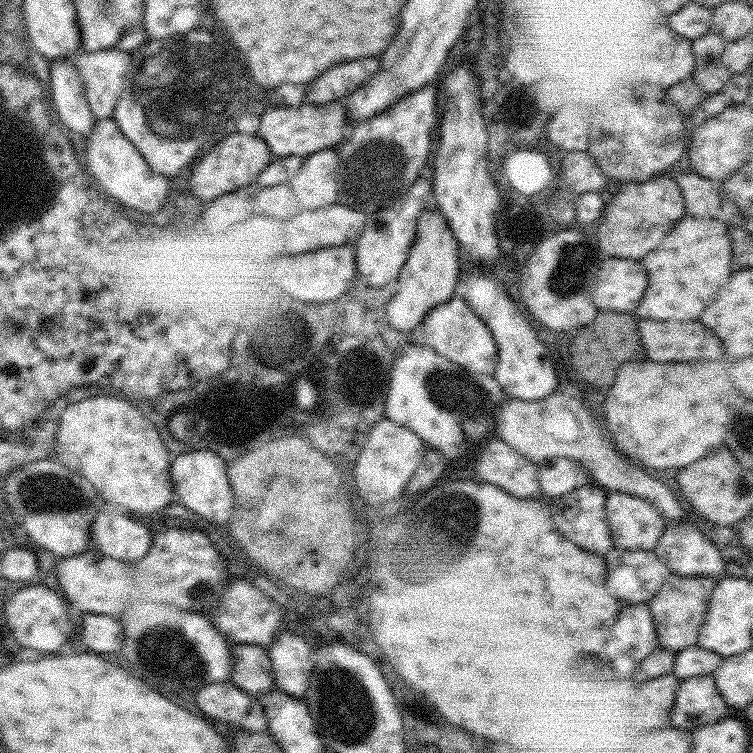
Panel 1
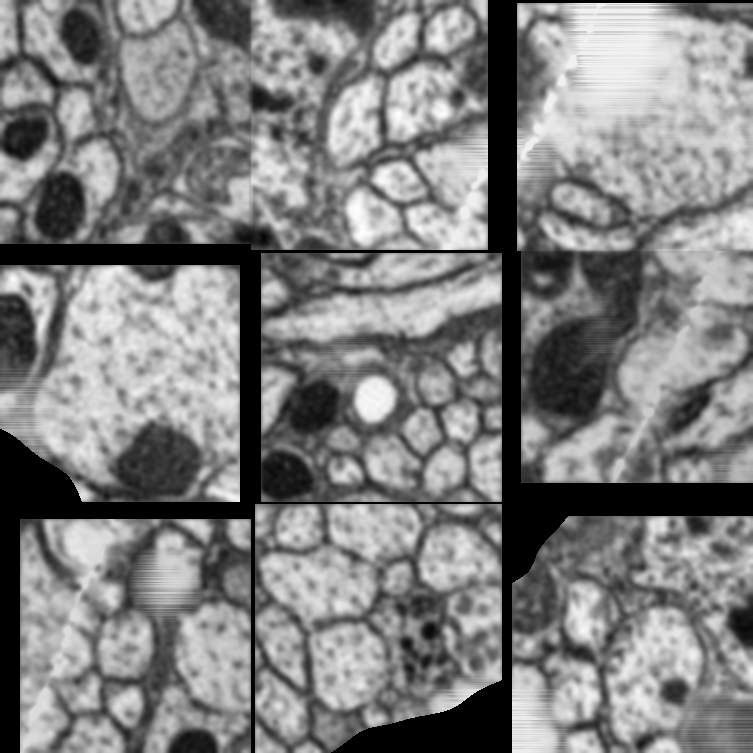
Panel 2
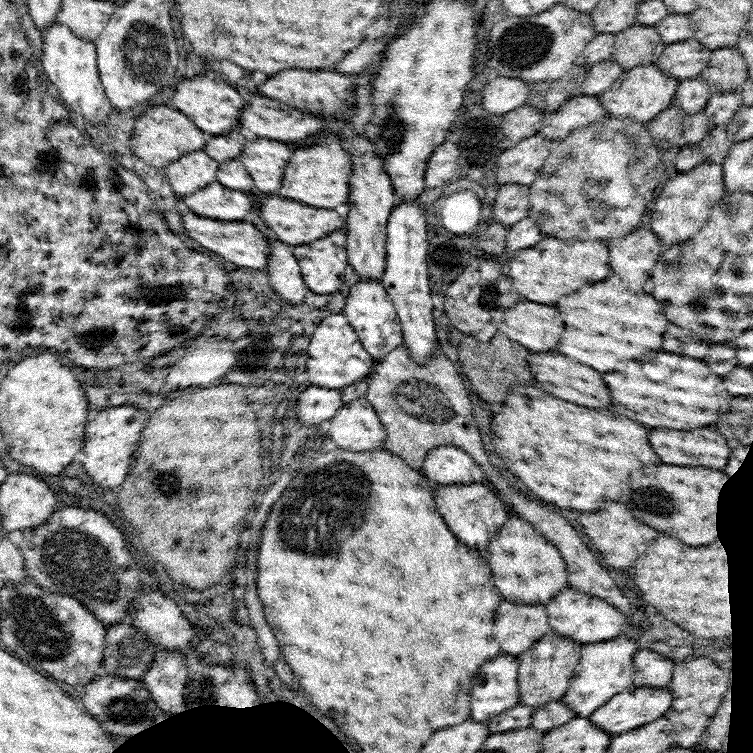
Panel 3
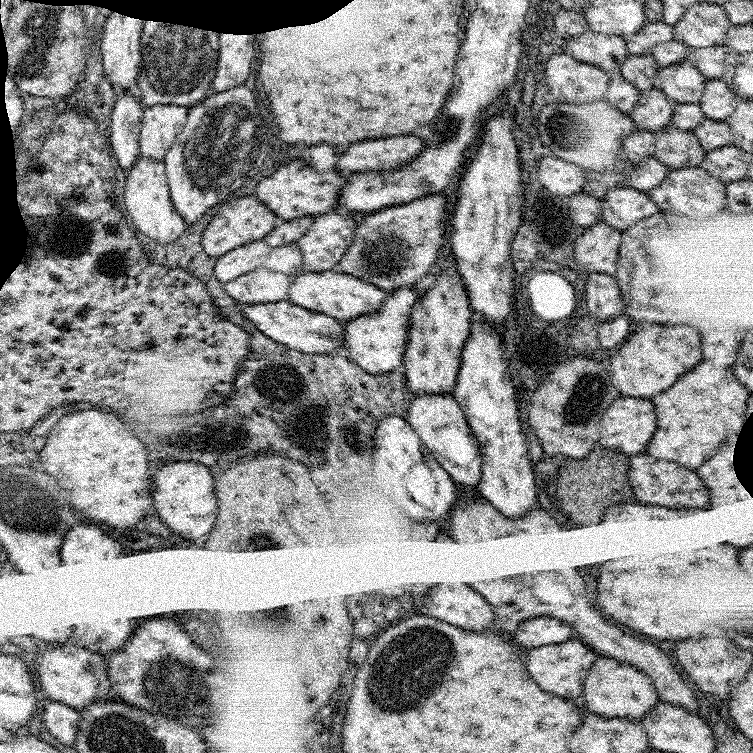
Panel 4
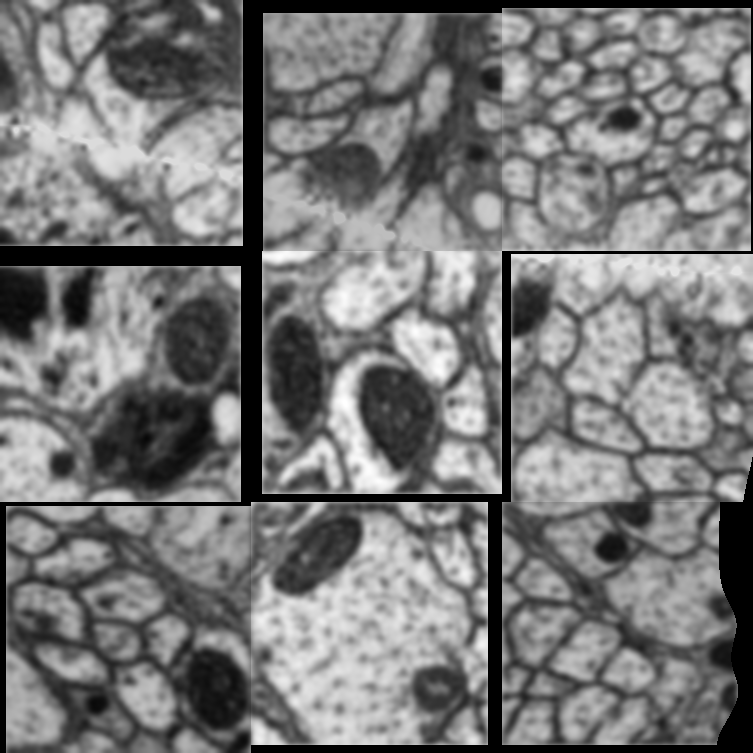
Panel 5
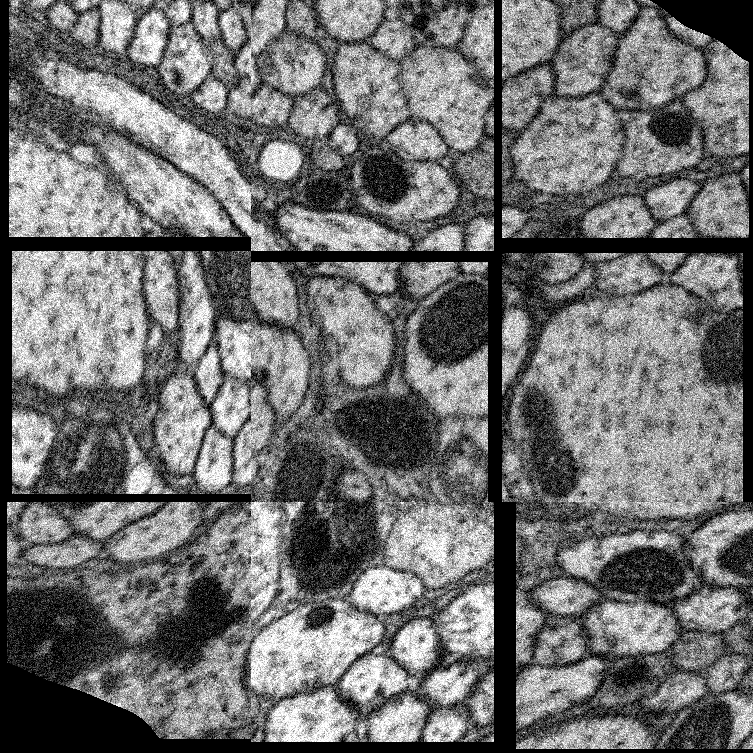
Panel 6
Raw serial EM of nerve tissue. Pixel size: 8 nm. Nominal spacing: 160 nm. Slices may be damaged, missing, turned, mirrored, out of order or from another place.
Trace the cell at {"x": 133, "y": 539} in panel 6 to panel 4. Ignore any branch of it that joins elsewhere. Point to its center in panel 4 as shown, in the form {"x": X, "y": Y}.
{"x": 147, "y": 195}

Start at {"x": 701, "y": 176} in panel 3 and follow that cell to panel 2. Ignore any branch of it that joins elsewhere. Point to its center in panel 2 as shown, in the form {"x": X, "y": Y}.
{"x": 452, "y": 557}

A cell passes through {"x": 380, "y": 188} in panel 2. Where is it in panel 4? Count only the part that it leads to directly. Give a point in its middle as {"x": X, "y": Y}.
{"x": 244, "y": 259}

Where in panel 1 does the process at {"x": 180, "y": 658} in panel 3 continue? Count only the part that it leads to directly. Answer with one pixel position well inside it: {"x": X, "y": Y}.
{"x": 292, "y": 658}

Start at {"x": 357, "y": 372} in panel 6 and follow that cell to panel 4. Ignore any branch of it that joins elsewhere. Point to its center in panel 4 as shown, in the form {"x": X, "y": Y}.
{"x": 440, "y": 324}

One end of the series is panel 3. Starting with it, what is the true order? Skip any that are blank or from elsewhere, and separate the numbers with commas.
3, 4, 1, 5, 6, 2

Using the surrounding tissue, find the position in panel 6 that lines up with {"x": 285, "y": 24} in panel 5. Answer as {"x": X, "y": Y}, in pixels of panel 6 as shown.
{"x": 72, "y": 333}

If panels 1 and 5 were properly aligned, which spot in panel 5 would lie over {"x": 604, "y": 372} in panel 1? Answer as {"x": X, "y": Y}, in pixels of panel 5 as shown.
{"x": 523, "y": 426}

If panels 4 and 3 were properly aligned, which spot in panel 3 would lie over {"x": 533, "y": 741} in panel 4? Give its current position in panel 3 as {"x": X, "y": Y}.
{"x": 447, "y": 612}

